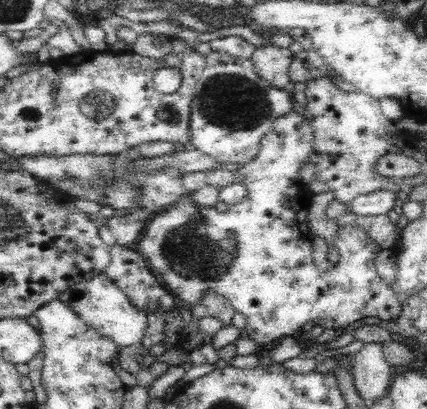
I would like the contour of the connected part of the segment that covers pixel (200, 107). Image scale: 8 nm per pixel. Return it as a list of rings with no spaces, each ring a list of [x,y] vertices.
[[[211,49],[211,54],[206,56],[206,68],[200,76],[200,79],[194,84],[194,97],[192,100],[191,118],[189,122],[189,135],[191,135],[191,142],[189,142],[187,148],[193,148],[201,151],[215,158],[215,160],[219,161],[219,164],[249,164],[249,162],[253,160],[255,156],[257,156],[257,152],[259,152],[259,146],[261,146],[261,138],[264,138],[265,134],[267,134],[267,132],[273,128],[273,122],[281,118],[281,116],[285,116],[285,114],[291,114],[291,112],[293,112],[293,99],[294,97],[291,93],[287,92],[287,90],[273,87],[271,83],[261,78],[261,76],[259,76],[259,74],[256,72],[251,58],[238,58],[237,56],[230,56],[225,52],[218,52],[217,50]]]

